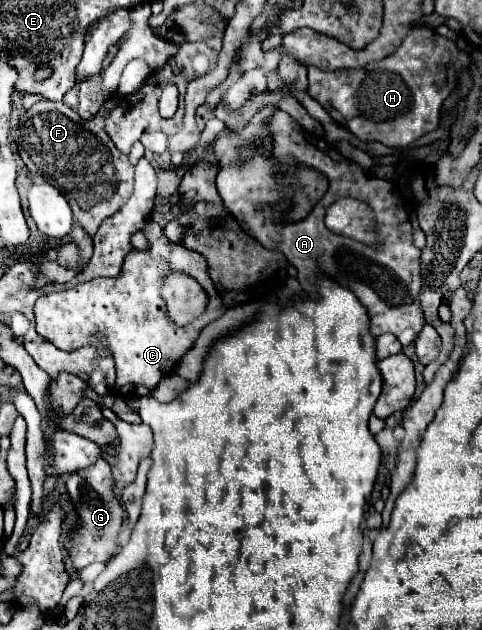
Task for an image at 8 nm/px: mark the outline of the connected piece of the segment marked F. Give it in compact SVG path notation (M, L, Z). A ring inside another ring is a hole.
M40 100L28 108L18 122L16 146L22 162L32 174L42 176L62 192L74 212L74 222L80 224L88 236L94 236L100 224L124 206L132 188L134 168L128 156L118 152L104 132L104 116L114 104L114 100L108 100L108 104L86 122L64 102Z

